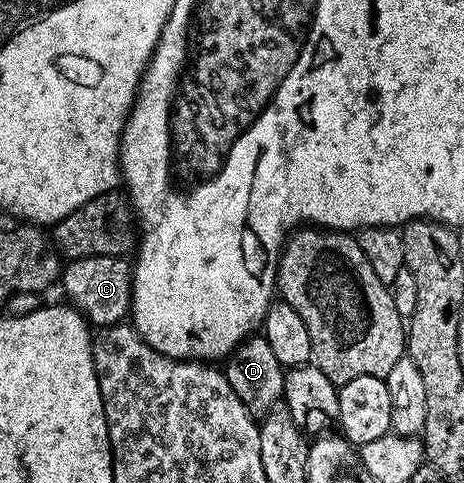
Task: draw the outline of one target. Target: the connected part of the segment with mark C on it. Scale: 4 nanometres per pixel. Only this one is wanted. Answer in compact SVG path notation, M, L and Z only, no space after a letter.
M78 257L70 260L61 270L59 289L66 293L68 304L77 309L90 326L116 325L126 320L133 303L133 270L125 257Z

